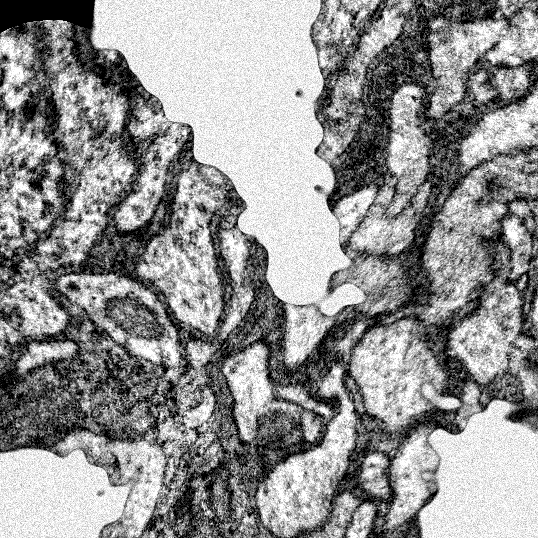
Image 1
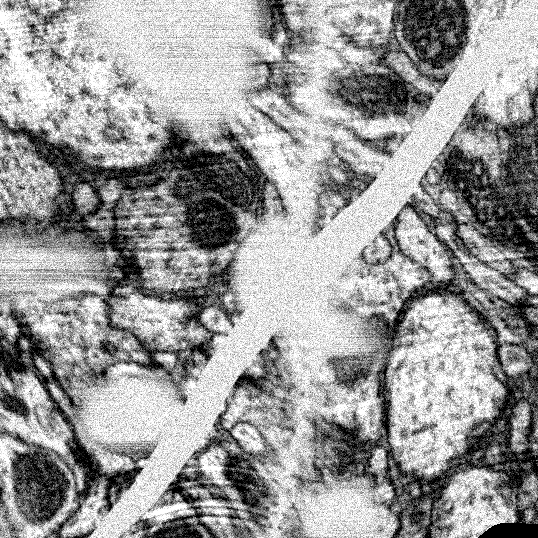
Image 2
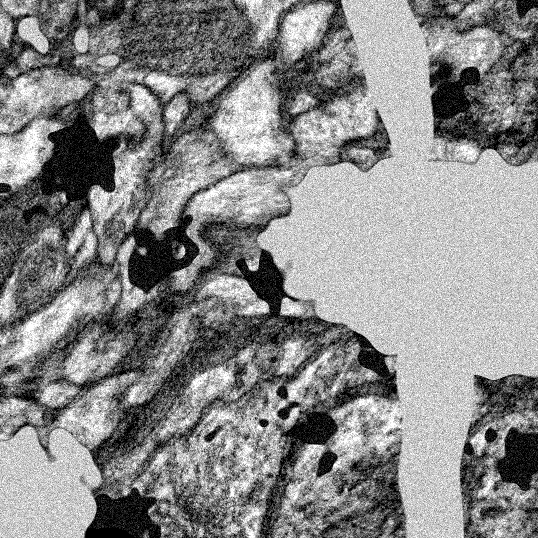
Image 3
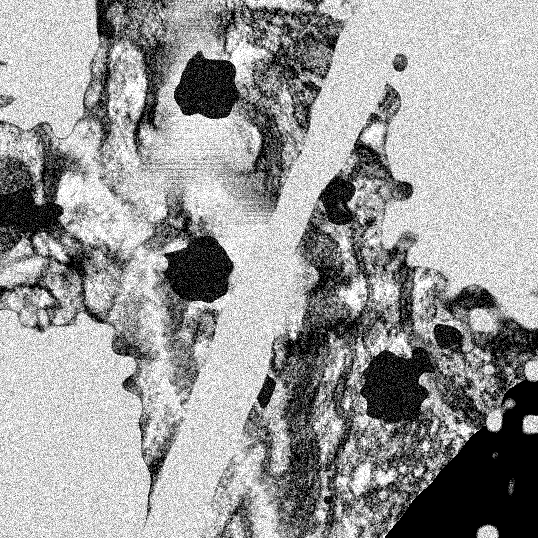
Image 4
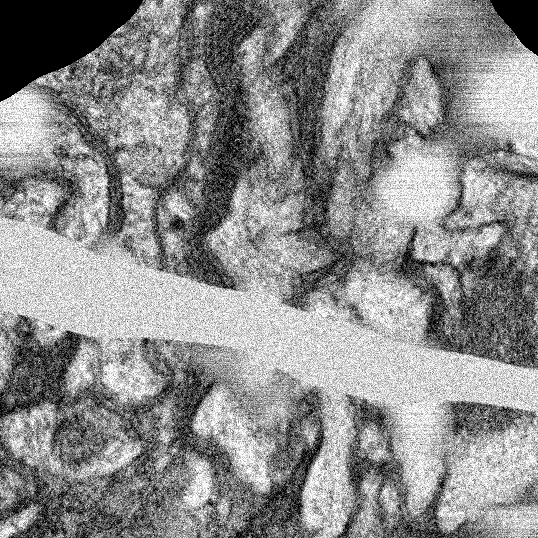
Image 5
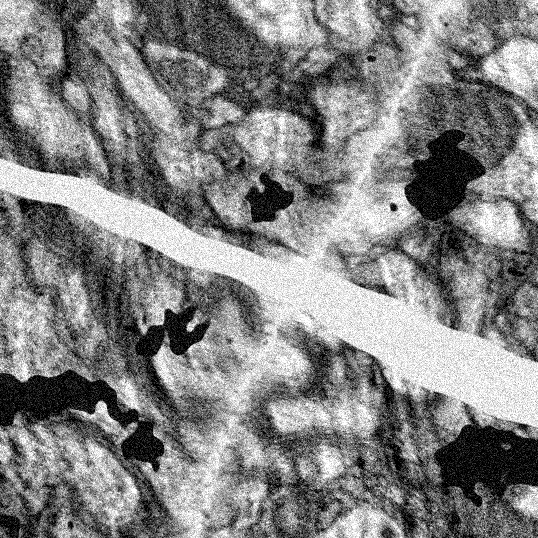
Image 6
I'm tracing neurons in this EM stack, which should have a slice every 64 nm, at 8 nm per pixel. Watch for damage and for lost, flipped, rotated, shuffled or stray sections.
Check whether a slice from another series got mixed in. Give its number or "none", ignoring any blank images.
2

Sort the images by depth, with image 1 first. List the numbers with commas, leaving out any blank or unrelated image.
1, 5, 4, 6, 3

